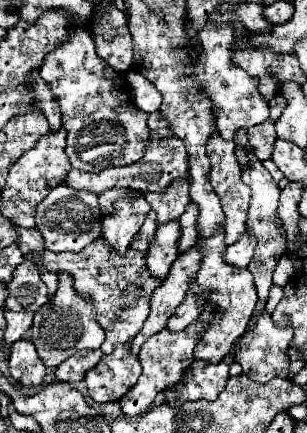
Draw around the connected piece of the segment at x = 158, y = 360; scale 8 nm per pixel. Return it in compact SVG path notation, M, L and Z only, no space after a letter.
M194 321L190 323L184 331L180 333L174 333L174 331L168 331L168 329L162 329L158 331L158 335L152 335L146 339L146 343L142 345L142 351L138 355L140 363L142 363L142 375L138 379L138 383L118 401L120 403L120 409L124 411L124 415L128 417L136 417L144 411L148 411L148 407L152 405L154 397L174 385L176 381L180 381L184 369L188 369L188 365L192 365L192 351L194 351L194 345L196 345L196 337L198 333L204 329L204 321Z

